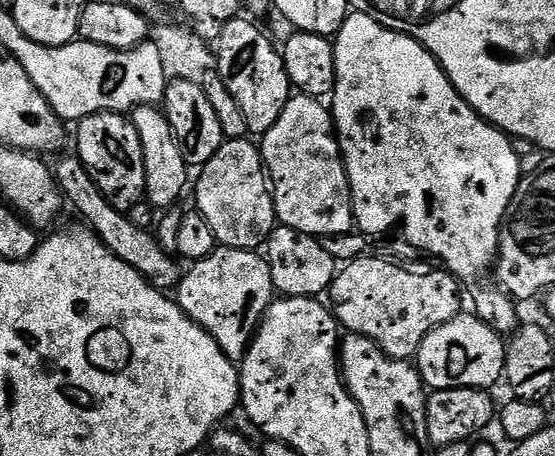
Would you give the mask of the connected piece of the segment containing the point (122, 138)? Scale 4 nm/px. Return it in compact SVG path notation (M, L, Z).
M91 114L81 118L76 130L76 150L90 180L102 192L104 199L121 212L144 198L144 157L142 140L138 140L138 128L131 117L124 114Z

